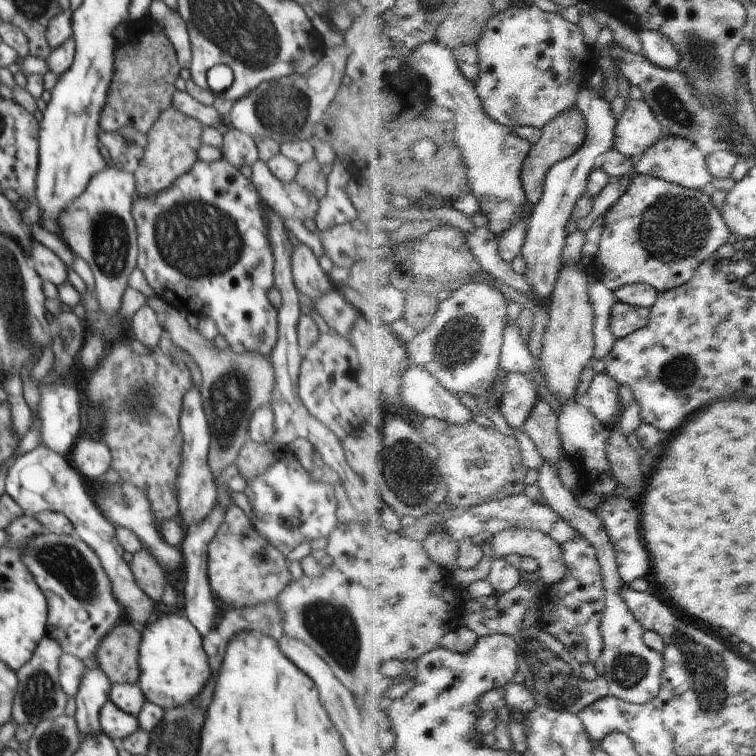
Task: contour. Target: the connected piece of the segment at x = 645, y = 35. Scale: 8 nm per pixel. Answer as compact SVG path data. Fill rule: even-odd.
M642 31L642 54L656 66L675 71L681 61L680 51L671 38L660 31Z

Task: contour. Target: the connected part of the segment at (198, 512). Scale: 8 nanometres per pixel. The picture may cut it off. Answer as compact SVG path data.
M194 384L183 396L179 425L183 438L183 461L179 468L179 477L177 478L177 497L179 498L180 512L178 518L186 528L186 526L197 523L208 515L219 498L217 493L218 485L215 483L208 466L207 456L210 446L209 424L203 409L200 387L198 388Z

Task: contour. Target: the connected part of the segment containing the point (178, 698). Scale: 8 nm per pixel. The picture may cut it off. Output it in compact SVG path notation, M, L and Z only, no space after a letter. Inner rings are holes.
M160 614L141 630L138 686L148 701L168 710L190 705L211 677L200 631L185 616Z

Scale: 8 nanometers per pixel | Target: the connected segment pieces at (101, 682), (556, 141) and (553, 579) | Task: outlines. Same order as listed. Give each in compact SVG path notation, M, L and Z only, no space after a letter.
M87 668L75 696L75 719L82 737L92 737L102 732L99 712L110 698L112 687L113 684L102 670Z
M576 104L565 110L555 121L543 128L542 140L531 150L531 156L527 158L523 172L524 186L527 190L529 202L536 206L543 200L547 188L547 178L551 170L559 162L565 161L583 148L587 141L588 123L584 111Z
M516 527L498 533L494 536L492 549L493 561L510 554L538 559L541 564L540 578L548 587L563 581L568 570L563 545L551 534L534 527Z

